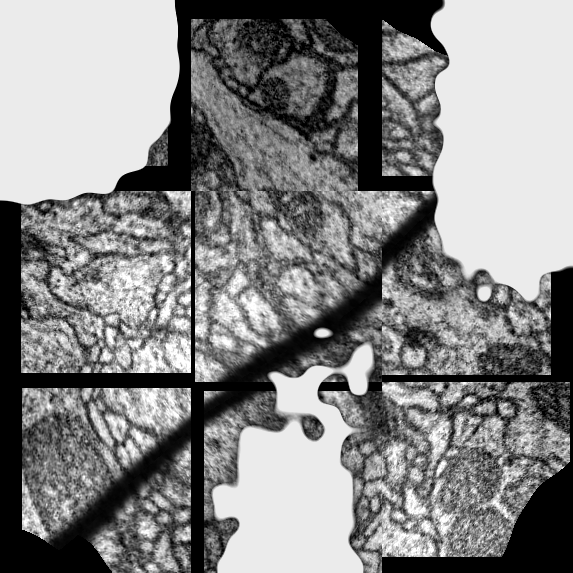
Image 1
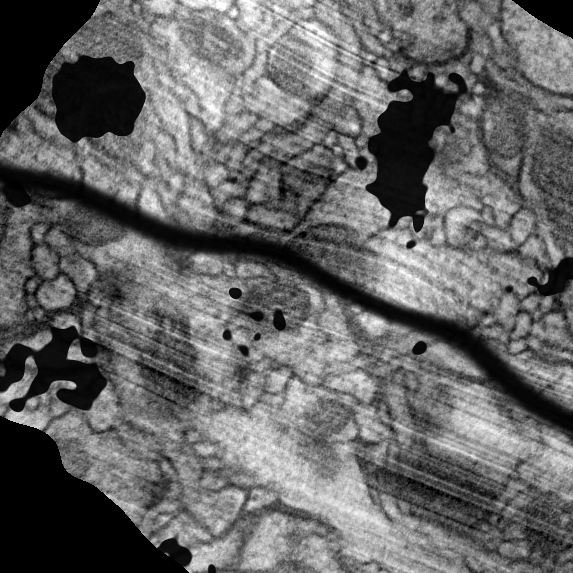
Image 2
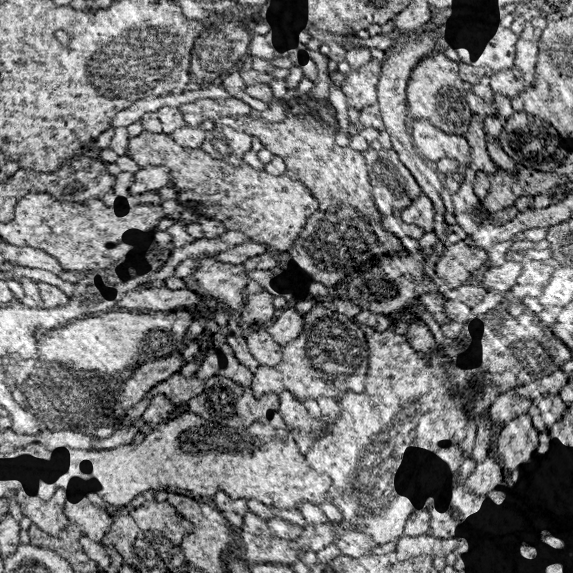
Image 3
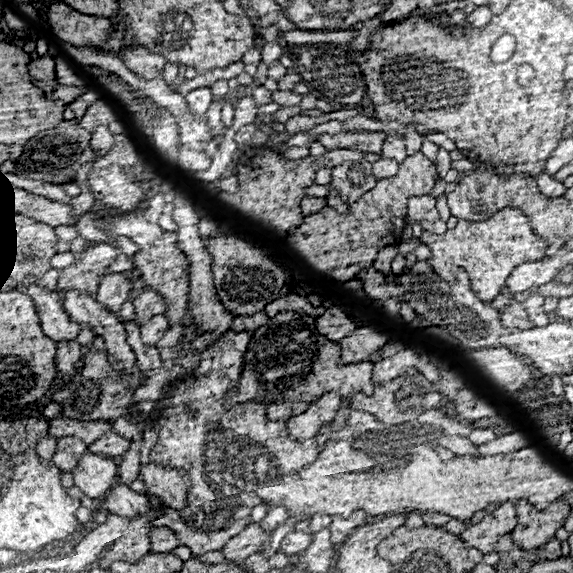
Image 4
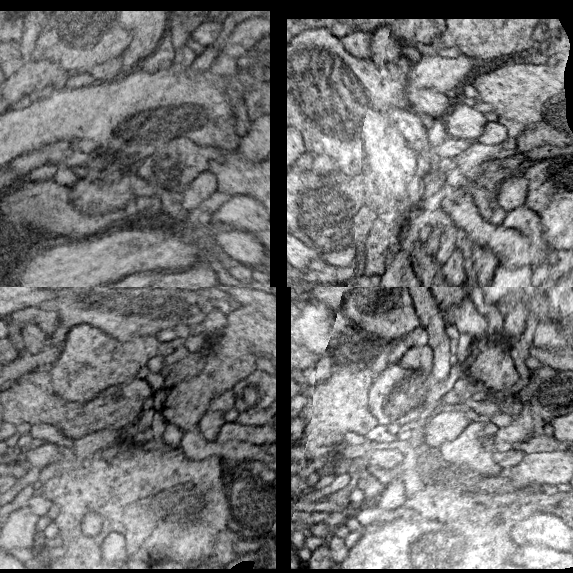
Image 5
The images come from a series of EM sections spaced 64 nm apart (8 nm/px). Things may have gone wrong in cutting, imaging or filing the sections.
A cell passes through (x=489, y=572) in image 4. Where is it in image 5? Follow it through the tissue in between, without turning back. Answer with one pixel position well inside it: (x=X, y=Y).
(x=33, y=25)

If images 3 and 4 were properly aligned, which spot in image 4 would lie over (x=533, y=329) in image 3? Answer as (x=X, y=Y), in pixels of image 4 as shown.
(x=83, y=365)

